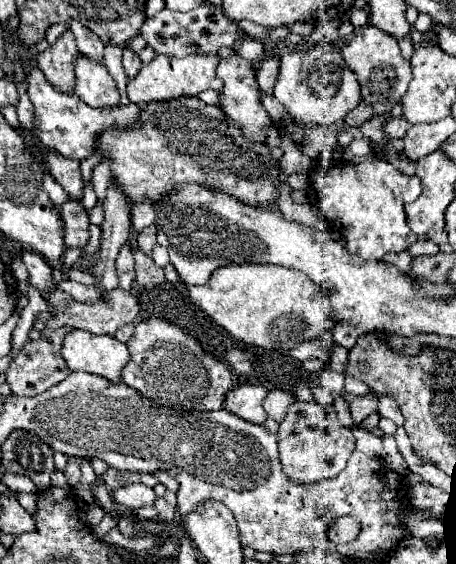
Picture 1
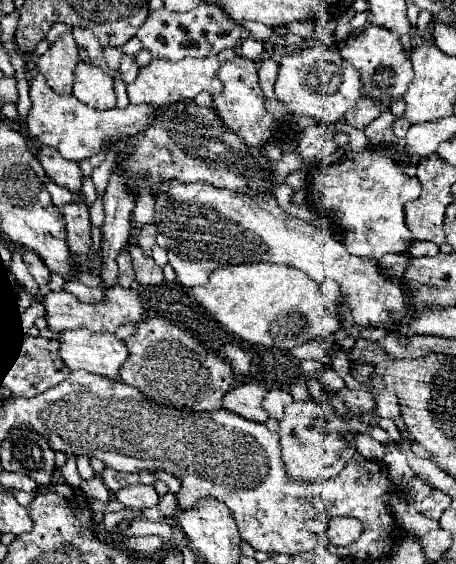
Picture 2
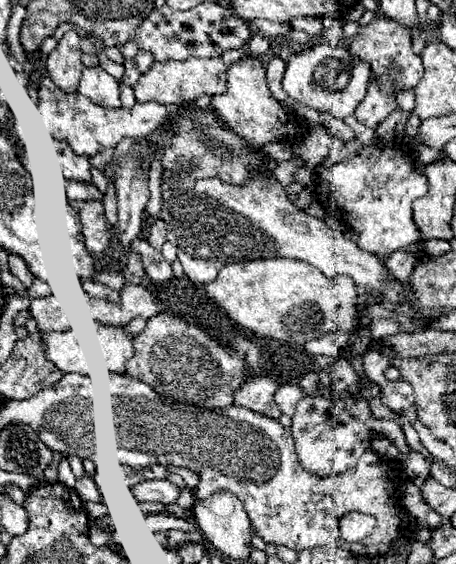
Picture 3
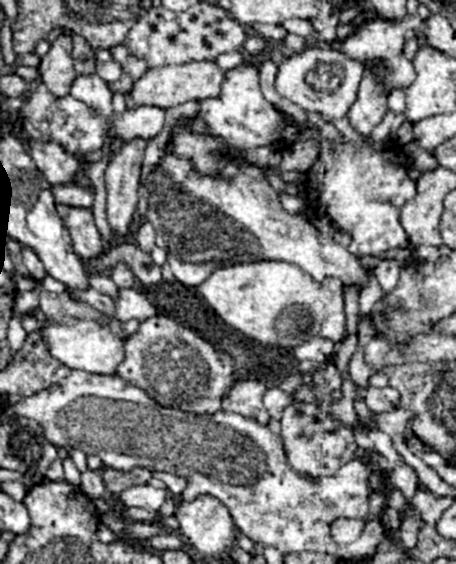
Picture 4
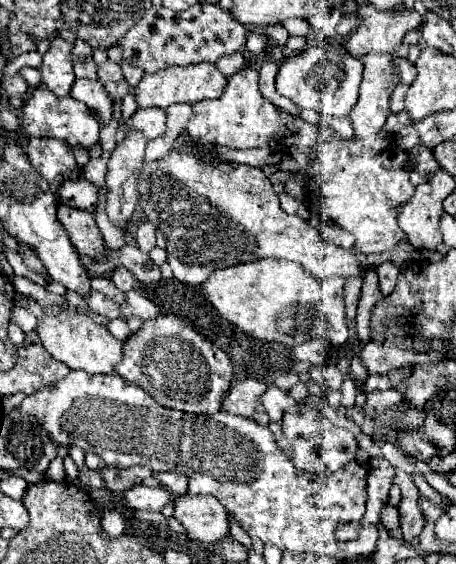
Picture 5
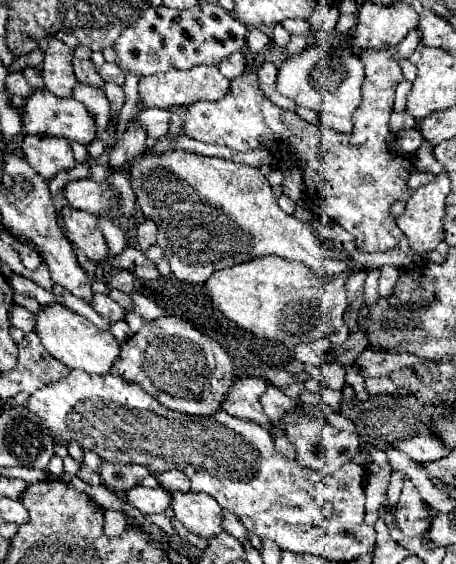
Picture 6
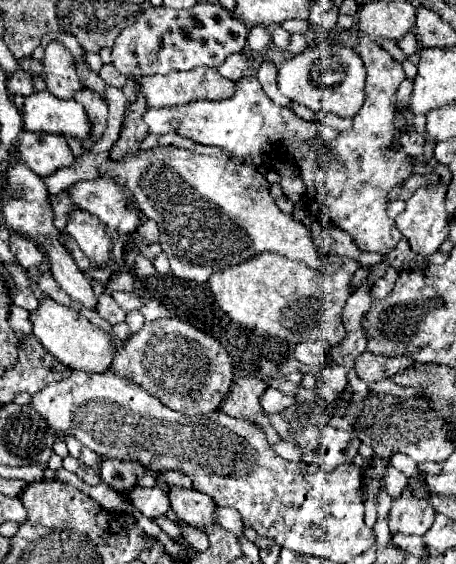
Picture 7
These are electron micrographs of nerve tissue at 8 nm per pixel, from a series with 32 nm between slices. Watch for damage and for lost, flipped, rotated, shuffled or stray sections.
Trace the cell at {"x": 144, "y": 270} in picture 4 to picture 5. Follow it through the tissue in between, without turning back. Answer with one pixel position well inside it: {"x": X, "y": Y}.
{"x": 145, "y": 270}

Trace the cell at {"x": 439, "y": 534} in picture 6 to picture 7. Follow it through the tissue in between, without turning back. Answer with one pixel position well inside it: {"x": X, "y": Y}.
{"x": 445, "y": 534}

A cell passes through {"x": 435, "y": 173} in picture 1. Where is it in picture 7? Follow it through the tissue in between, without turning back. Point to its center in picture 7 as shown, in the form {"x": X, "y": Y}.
{"x": 424, "y": 223}

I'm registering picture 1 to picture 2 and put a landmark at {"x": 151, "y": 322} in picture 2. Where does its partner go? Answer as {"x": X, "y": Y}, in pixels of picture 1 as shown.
{"x": 151, "y": 322}

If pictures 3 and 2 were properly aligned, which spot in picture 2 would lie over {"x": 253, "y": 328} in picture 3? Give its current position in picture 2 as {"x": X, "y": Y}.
{"x": 242, "y": 332}

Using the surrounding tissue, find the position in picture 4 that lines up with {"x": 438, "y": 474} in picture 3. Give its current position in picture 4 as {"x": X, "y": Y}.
{"x": 424, "y": 479}

